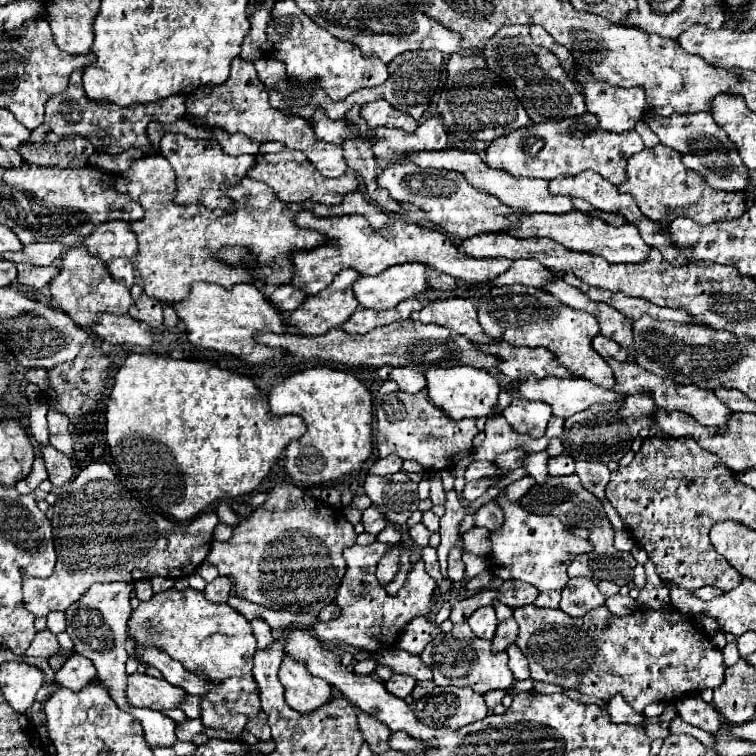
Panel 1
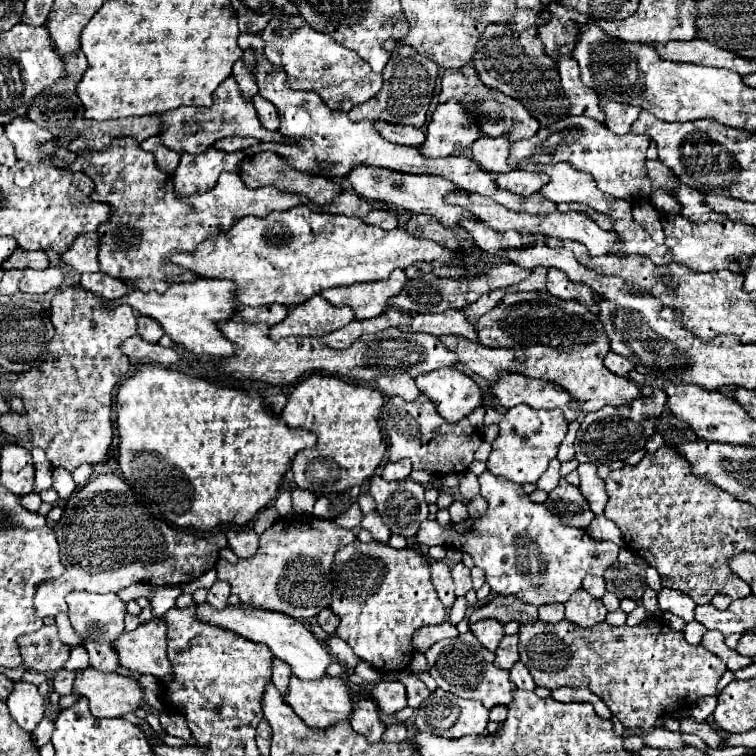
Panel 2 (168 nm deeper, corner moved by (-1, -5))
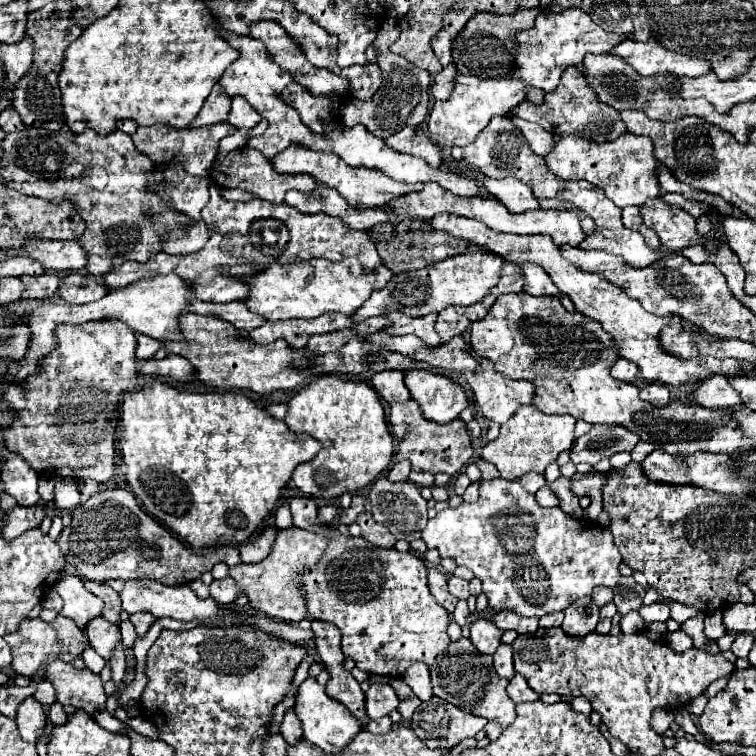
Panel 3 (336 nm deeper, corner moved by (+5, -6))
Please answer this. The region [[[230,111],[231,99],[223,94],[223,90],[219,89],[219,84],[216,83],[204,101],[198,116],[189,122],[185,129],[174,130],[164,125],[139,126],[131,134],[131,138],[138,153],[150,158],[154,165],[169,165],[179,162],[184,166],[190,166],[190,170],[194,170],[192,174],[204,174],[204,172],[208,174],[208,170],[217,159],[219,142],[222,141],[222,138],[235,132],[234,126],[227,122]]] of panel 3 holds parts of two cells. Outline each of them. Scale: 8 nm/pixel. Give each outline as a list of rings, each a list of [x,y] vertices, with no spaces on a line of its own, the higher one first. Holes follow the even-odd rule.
[[[219,84],[213,86],[208,98],[204,101],[198,116],[188,123],[190,129],[197,129],[202,126],[214,125],[220,122],[227,122],[231,111],[231,99],[219,89]]]
[[[220,122],[197,129],[186,127],[180,130],[169,129],[164,125],[155,125],[139,126],[131,134],[131,138],[138,153],[150,158],[154,165],[169,165],[179,162],[184,166],[190,166],[190,170],[194,170],[192,174],[204,174],[204,172],[208,174],[208,170],[210,170],[214,160],[217,159],[219,142],[233,132],[235,132],[235,128],[229,122]]]

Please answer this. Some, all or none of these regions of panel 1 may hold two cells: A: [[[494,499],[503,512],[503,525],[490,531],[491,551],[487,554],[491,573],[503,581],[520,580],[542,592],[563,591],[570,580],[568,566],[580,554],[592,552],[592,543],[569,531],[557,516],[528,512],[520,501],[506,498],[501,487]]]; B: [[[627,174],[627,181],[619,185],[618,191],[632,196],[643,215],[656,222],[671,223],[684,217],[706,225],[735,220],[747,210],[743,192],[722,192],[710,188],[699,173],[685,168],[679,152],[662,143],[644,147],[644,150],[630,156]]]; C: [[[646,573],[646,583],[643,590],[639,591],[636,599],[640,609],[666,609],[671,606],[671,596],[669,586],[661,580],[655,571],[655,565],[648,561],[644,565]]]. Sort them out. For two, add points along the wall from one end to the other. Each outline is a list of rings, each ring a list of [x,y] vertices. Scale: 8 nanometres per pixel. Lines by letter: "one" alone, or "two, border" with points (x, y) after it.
A: one
B: one
C: one

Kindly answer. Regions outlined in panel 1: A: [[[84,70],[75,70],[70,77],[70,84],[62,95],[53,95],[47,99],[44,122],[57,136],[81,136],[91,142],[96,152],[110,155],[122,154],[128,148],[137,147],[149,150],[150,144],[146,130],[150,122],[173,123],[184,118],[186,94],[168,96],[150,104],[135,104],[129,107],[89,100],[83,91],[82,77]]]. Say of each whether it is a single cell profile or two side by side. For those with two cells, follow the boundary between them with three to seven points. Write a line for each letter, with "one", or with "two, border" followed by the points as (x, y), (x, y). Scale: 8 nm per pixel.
A: one

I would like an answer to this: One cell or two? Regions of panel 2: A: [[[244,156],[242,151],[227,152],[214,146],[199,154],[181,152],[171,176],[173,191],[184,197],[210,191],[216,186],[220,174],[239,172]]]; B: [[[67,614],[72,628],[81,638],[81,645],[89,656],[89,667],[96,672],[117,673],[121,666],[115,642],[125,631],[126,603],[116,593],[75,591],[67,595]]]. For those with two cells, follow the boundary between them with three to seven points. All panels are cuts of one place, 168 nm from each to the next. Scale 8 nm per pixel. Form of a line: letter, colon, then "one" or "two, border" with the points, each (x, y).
A: one
B: one

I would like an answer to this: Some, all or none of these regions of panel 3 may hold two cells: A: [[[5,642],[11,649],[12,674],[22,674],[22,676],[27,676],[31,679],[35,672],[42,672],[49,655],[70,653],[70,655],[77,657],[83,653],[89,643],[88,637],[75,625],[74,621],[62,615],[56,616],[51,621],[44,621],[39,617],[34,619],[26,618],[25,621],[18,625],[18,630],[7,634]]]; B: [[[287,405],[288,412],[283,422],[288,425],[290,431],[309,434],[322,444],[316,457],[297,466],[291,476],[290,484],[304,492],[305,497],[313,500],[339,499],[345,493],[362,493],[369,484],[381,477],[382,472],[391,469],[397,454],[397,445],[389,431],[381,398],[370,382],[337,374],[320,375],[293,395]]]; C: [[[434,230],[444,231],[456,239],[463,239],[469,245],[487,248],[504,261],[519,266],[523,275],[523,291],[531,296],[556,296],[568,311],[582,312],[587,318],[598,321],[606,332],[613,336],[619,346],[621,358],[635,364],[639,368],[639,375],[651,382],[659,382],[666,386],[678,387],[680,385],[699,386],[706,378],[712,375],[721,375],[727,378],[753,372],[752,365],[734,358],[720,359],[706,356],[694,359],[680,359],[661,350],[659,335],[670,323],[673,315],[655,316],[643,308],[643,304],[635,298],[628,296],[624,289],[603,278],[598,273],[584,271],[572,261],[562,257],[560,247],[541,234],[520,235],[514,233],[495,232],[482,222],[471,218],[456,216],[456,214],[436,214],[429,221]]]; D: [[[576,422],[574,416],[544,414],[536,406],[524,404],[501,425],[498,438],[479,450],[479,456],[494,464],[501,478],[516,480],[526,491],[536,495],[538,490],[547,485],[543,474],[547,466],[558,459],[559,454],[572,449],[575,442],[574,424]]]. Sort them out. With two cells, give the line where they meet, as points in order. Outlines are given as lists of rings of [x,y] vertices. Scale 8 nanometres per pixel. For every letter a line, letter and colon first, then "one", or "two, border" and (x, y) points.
A: one
B: one
C: two, border (518, 265), (523, 261), (530, 261), (539, 265), (550, 280), (571, 300), (576, 310)
D: two, border (542, 473), (531, 471), (515, 479)

